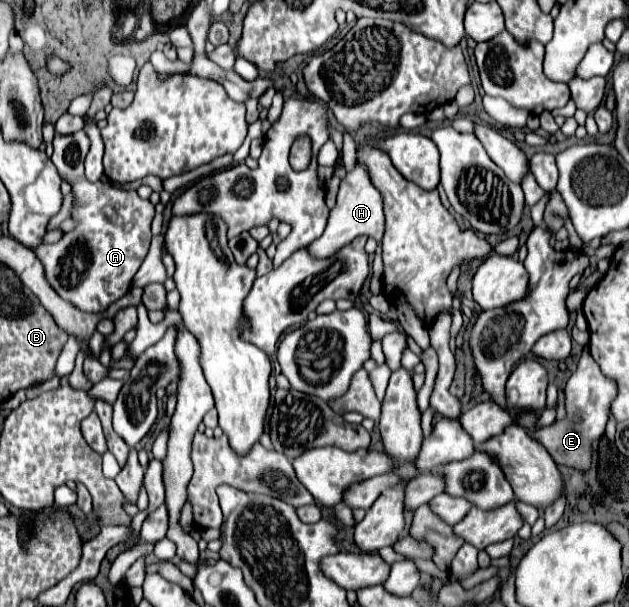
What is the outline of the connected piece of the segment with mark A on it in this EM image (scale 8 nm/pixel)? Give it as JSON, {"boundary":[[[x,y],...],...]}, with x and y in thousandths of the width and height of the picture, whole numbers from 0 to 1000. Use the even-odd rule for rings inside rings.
{"boundary":[[[134,216],[86,222],[83,265],[95,292],[114,305],[114,315],[121,321],[114,357],[124,364],[124,371],[108,381],[92,400],[64,404],[64,410],[57,410],[57,420],[70,433],[76,466],[92,479],[99,493],[114,496],[137,516],[159,516],[169,512],[175,499],[200,486],[210,470],[210,456],[235,420],[245,338],[235,328],[223,328],[216,315],[191,315],[181,311],[175,301],[161,298],[140,301],[134,295],[137,252],[140,222]]]}

